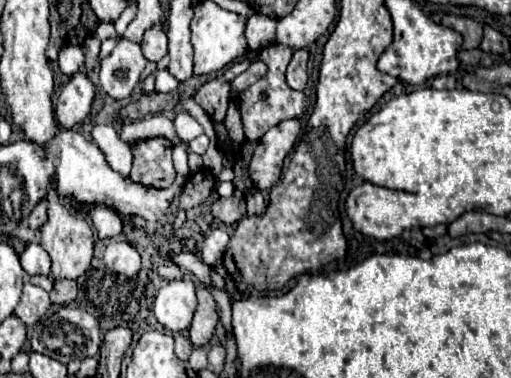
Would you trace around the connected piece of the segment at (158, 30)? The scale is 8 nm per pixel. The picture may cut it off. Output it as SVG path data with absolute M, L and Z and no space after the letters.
M162 23L150 27L150 29L144 33L142 51L144 51L146 59L148 59L148 61L154 61L154 63L158 63L158 61L168 53L168 35L166 35Z

